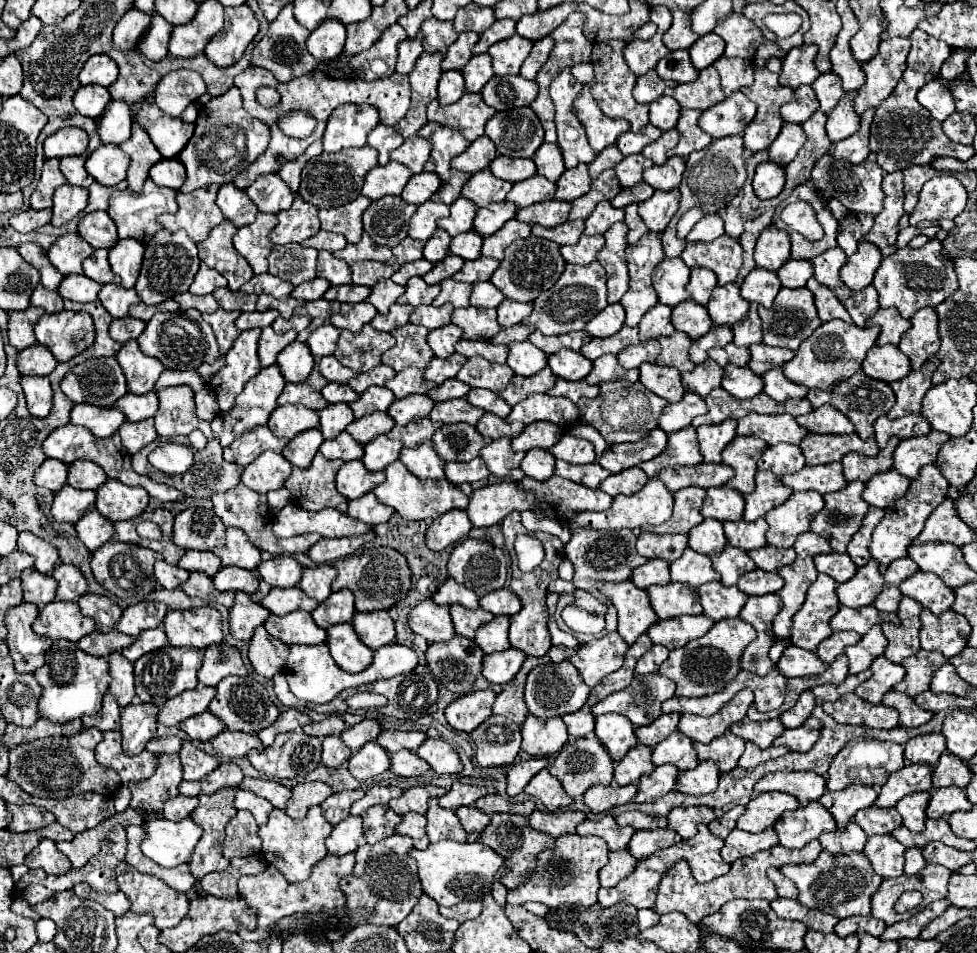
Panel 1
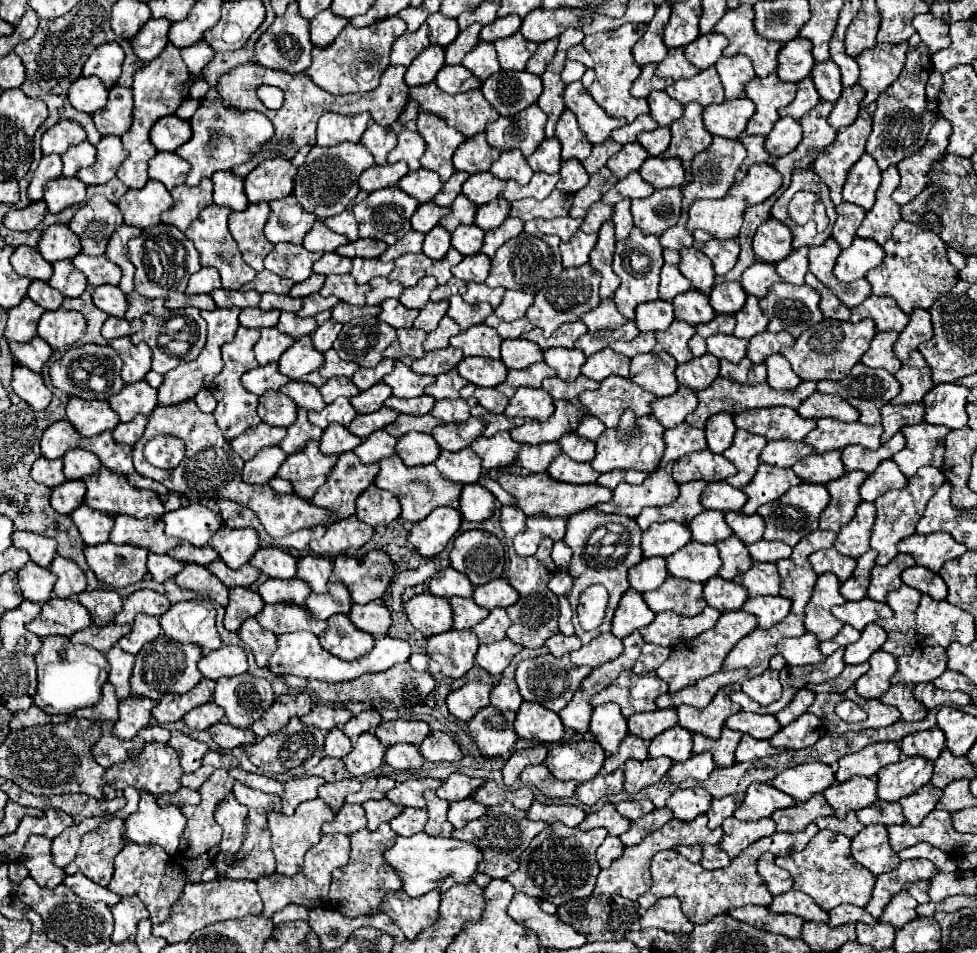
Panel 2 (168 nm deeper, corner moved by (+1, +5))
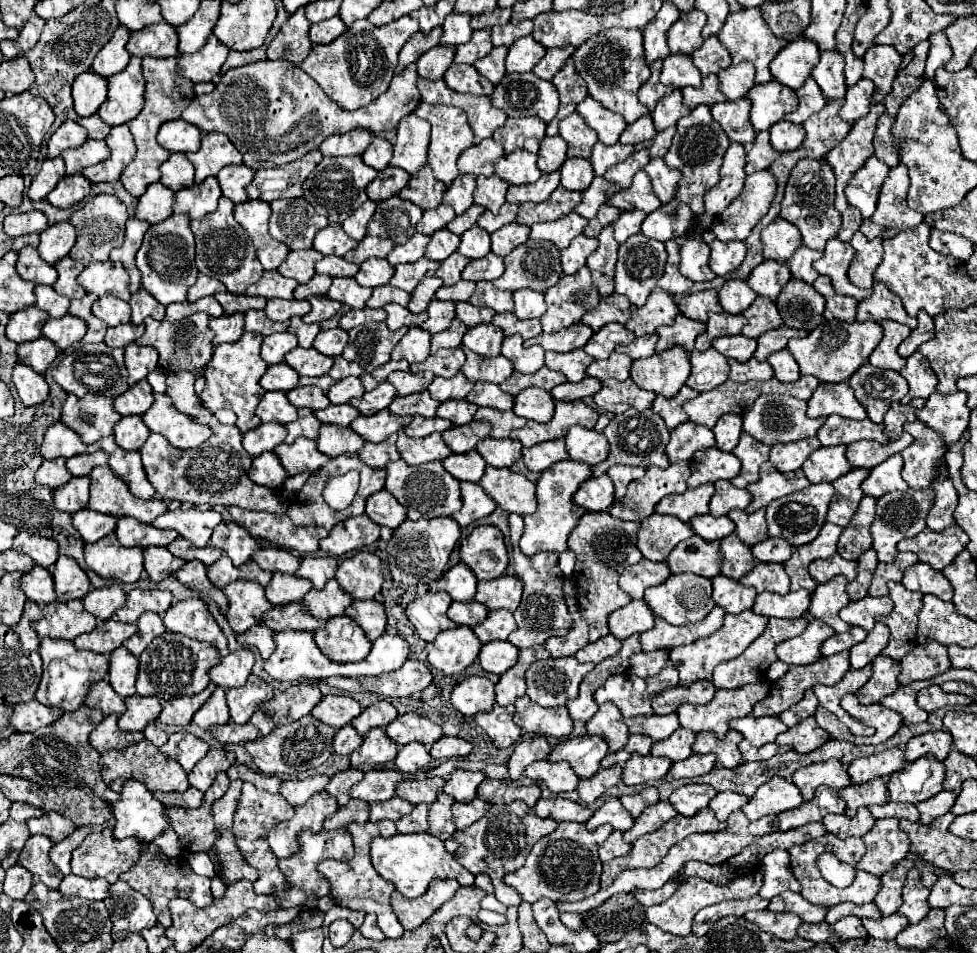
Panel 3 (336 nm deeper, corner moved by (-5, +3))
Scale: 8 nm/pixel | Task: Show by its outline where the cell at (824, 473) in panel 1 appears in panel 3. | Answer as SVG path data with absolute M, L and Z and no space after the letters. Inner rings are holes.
M835 445L835 447L821 447L819 451L811 453L801 469L809 479L809 483L823 483L823 481L831 483L837 477L849 473L853 467L845 459L845 445Z

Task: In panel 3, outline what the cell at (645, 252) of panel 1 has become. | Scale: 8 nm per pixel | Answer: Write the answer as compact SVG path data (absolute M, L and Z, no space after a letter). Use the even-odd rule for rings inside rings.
M643 233L631 235L623 245L619 245L619 259L615 269L615 291L625 295L633 307L641 307L651 291L657 287L657 277L663 275L667 263L667 251L661 241L653 241Z

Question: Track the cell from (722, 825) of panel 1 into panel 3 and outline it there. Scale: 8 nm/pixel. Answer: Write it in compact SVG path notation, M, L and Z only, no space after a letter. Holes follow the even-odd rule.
M725 791L725 793L717 793L717 797L709 803L709 807L713 809L715 817L719 821L725 821L733 811L741 809L749 799L739 795L739 793L731 793L731 791Z

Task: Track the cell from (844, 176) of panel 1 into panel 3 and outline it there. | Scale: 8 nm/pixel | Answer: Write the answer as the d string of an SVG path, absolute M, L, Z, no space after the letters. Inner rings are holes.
M869 157L867 163L855 171L851 181L847 183L845 195L851 207L857 207L865 219L869 219L875 213L877 207L877 195L881 189L881 183L887 179L889 167L879 161L877 157Z

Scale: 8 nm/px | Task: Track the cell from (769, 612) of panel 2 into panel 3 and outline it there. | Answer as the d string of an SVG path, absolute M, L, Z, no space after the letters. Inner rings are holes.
M797 591L787 595L775 595L775 593L759 593L753 605L753 611L757 615L765 617L781 617L781 619L795 619L807 611L811 603L809 591Z

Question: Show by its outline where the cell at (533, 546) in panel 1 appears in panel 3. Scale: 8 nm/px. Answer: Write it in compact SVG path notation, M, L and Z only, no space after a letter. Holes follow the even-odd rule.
M573 459L553 463L547 471L541 473L537 481L537 511L533 515L525 515L525 533L521 537L521 551L523 555L531 557L541 551L555 551L561 553L567 549L567 537L575 529L577 521L585 513L583 509L571 503L571 495L579 489L583 481L591 477L591 467L587 463L579 463Z

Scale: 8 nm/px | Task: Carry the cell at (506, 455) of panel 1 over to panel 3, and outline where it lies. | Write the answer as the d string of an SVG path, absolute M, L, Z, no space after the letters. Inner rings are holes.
M485 437L477 443L477 451L485 463L493 467L511 467L517 459L521 459L521 443L515 439Z

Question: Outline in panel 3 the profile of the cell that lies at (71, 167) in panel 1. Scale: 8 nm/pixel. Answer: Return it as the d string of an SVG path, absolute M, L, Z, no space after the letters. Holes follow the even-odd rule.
M87 139L85 145L81 145L77 149L67 149L67 151L63 151L61 157L67 165L67 175L75 175L95 163L101 163L103 159L107 159L107 155L109 155L109 149L107 149L105 141Z

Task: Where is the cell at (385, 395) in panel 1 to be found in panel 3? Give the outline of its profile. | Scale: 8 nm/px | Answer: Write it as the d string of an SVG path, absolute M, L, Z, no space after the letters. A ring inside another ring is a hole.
M381 383L377 389L365 393L361 399L351 399L351 405L355 405L361 411L361 415L373 415L389 407L393 397L395 397L395 387L391 383Z

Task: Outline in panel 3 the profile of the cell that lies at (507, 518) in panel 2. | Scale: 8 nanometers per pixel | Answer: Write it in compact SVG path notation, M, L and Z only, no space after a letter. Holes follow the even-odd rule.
M517 513L509 515L509 531L511 531L511 545L513 545L513 563L515 563L515 575L523 583L523 599L517 607L515 621L517 621L517 631L509 635L509 641L519 647L519 649L529 649L535 645L543 645L549 637L553 635L567 635L573 627L573 617L567 611L567 603L561 591L563 585L563 573L559 571L557 563L557 553L539 553L533 557L527 557L519 551L519 539L523 535L525 523L523 517Z

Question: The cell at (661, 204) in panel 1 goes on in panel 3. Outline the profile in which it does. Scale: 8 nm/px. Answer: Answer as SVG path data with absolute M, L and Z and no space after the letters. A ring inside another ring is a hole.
M673 197L669 203L663 203L659 209L649 213L641 225L641 233L649 239L667 241L675 235L683 235L691 227L693 213L687 203L681 203Z

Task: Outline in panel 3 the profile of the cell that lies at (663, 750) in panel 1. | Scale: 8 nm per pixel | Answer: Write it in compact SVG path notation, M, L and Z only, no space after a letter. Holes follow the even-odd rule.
M679 727L671 737L653 743L651 755L655 757L667 757L671 761L685 761L691 757L691 745L695 741L695 733Z

